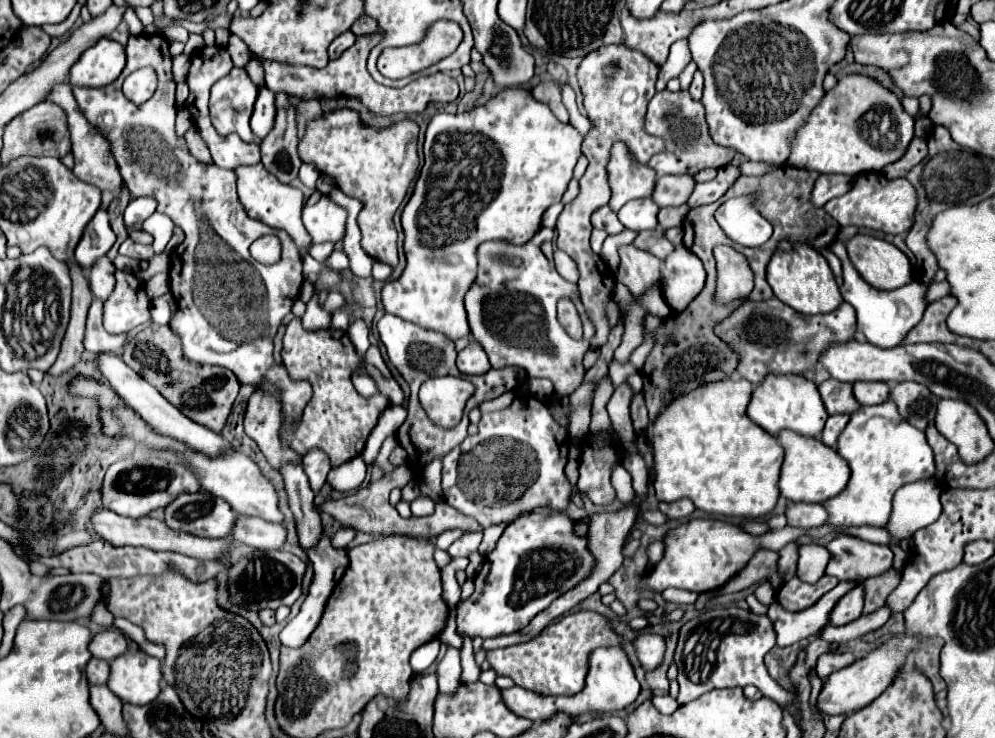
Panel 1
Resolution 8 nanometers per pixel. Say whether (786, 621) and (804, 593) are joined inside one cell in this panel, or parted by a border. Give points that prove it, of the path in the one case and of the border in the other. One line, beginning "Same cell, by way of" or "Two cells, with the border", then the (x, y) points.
Two cells, with the border (777, 601), (790, 612), (800, 612), (800, 610), (806, 610), (806, 608), (816, 604), (820, 598), (823, 598), (832, 588), (835, 588), (839, 581)

